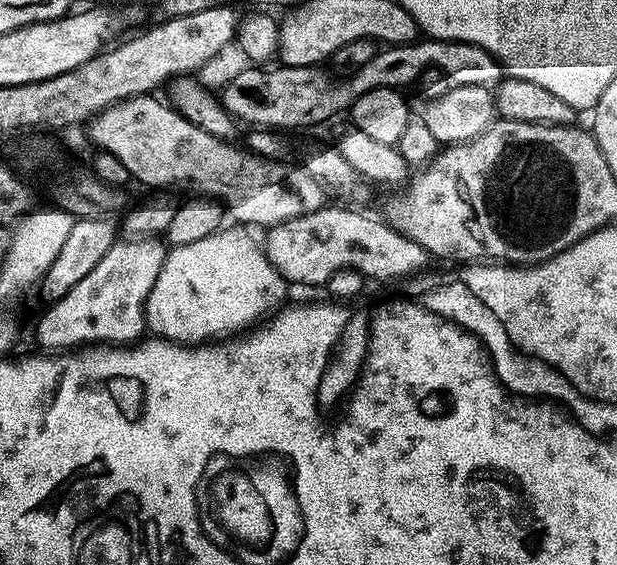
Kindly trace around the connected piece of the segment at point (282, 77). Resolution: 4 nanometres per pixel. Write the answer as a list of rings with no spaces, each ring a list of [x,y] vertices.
[[[429,38],[419,39],[417,42],[413,44],[395,44],[393,46],[383,47],[376,54],[374,58],[370,62],[366,62],[366,64],[357,67],[354,71],[351,71],[352,74],[347,80],[333,80],[332,77],[329,76],[328,73],[322,72],[326,70],[319,70],[317,67],[312,68],[288,68],[285,66],[277,66],[278,68],[271,67],[269,70],[263,70],[258,66],[246,66],[246,69],[243,72],[238,72],[234,77],[231,78],[230,81],[226,84],[226,89],[223,92],[220,92],[220,99],[222,105],[231,112],[234,116],[235,120],[241,122],[243,125],[246,124],[254,124],[250,126],[257,126],[262,130],[283,130],[282,128],[310,128],[313,124],[322,124],[325,120],[330,120],[333,116],[338,116],[342,111],[349,109],[351,105],[353,105],[355,100],[359,100],[361,96],[364,94],[368,94],[372,90],[380,90],[381,88],[392,88],[395,90],[406,90],[406,87],[409,84],[417,85],[419,81],[423,79],[427,74],[430,73],[438,73],[446,77],[447,80],[453,82],[455,85],[463,84],[464,86],[484,86],[488,89],[493,89],[504,79],[504,69],[502,63],[498,61],[492,54],[488,54],[488,50],[484,50],[480,46],[472,46],[471,44],[465,44],[464,42],[456,42],[455,40],[431,40]]]

